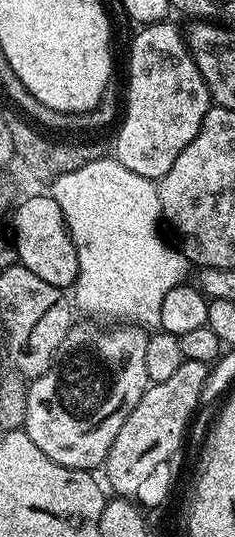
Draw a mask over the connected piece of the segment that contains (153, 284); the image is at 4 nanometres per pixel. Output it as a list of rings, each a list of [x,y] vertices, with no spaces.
[[[104,158],[55,177],[50,181],[49,194],[61,206],[77,250],[79,276],[73,285],[73,300],[78,311],[80,308],[91,315],[88,317],[103,322],[158,325],[161,301],[173,286],[188,279],[189,261],[178,247],[170,248],[159,237],[161,213],[156,181],[125,170],[114,158]]]

